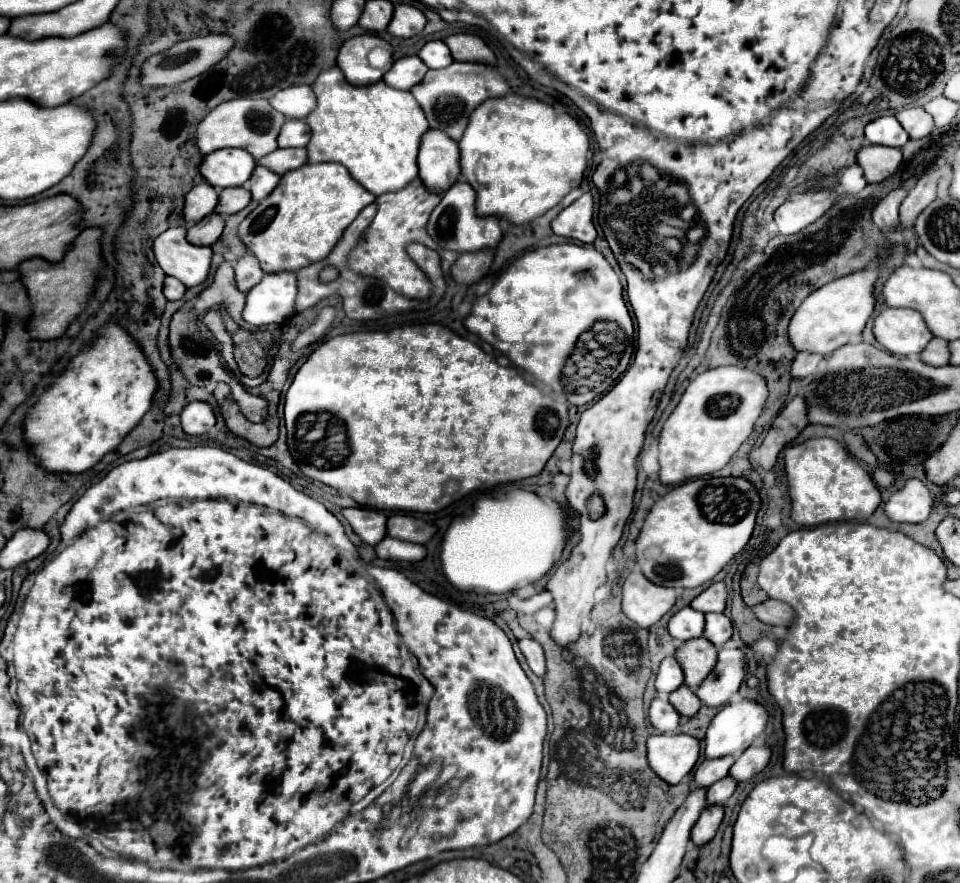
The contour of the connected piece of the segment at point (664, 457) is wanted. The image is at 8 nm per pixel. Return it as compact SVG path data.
M717 367L697 375L661 429L661 483L679 485L687 479L723 469L741 443L751 435L765 401L767 387L763 385L763 379L745 367Z

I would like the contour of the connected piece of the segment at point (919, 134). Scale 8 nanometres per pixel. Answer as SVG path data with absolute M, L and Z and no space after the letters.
M921 107L903 109L895 117L901 123L901 127L909 133L911 139L923 139L933 131L933 119Z

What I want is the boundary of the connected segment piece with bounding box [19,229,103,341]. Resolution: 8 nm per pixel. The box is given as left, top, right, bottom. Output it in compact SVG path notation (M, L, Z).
M99 229L81 231L75 241L65 251L65 257L59 263L49 263L43 259L29 259L19 265L19 279L27 289L33 313L27 321L27 333L33 339L57 339L65 333L67 325L81 313L87 303L87 297L95 283L95 273L103 267L99 255Z

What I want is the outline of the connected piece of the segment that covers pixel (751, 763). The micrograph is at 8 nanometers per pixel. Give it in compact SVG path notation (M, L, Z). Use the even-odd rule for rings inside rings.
M761 745L761 747L751 747L747 749L747 753L743 753L743 757L739 757L733 767L729 769L729 777L735 783L743 783L749 781L751 777L755 777L757 773L761 773L765 769L765 765L769 763L771 751L769 747Z

